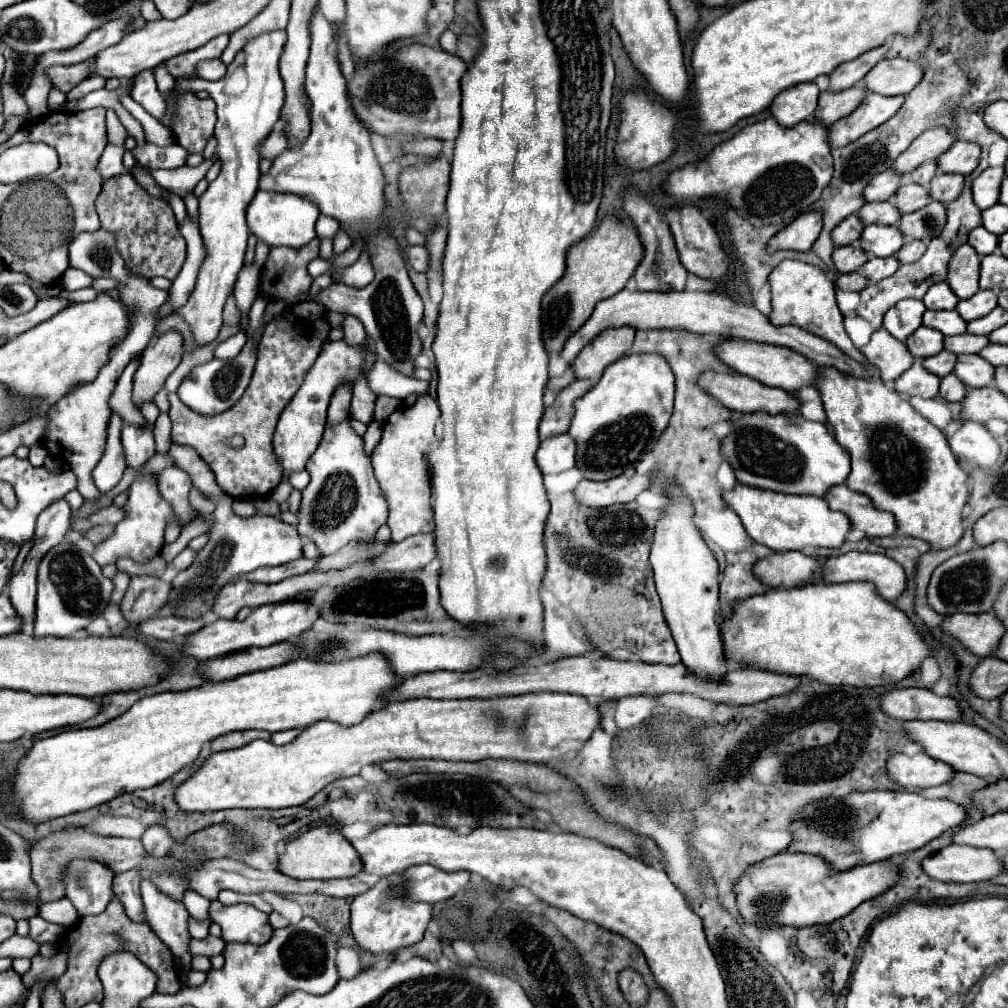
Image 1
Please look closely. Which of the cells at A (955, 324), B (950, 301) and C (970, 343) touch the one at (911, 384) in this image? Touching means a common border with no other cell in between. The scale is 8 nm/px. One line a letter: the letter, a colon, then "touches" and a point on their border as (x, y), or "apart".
A: apart
B: apart
C: apart

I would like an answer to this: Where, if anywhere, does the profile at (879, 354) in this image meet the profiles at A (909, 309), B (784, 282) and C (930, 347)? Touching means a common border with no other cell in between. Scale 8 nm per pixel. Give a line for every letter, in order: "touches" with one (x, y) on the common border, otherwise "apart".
A: touches (892, 335)
B: touches (865, 357)
C: touches (908, 349)

